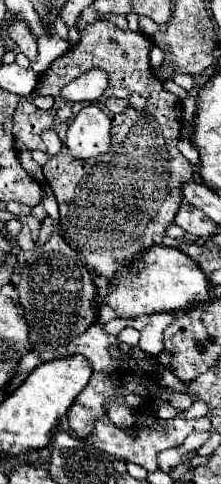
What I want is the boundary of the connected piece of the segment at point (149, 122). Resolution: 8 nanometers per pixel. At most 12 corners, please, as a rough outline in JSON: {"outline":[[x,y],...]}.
{"outline":[[109,20],[39,76],[109,72],[109,152],[43,174],[69,246],[111,282],[165,234],[197,168],[149,36]]}

